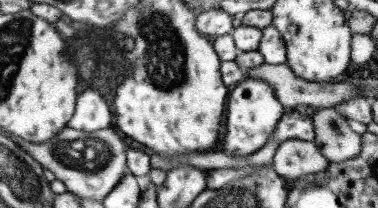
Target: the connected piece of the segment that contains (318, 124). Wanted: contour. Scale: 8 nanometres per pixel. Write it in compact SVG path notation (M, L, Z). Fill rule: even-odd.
M331 108L309 111L312 121L313 143L328 162L353 159L360 153L361 135L353 132L345 117L336 115Z

